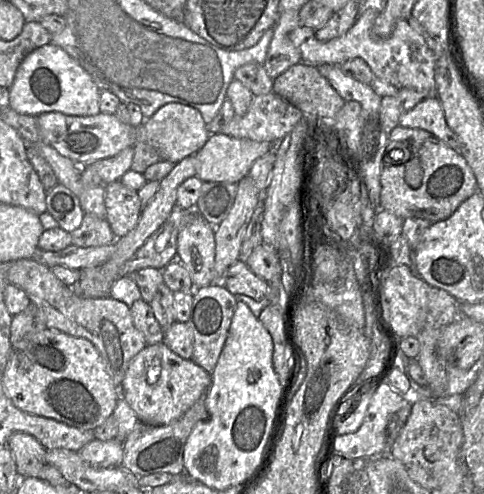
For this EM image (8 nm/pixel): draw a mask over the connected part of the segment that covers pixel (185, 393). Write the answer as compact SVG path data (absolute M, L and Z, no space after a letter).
M161 342L147 345L131 360L121 384L121 396L133 409L139 422L168 425L206 394L211 381L210 373L192 359L183 359Z

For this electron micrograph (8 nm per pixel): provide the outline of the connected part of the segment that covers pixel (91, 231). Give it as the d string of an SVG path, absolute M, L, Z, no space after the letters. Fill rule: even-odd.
M86 213L80 226L71 232L72 245L98 247L110 244L116 237L106 219Z

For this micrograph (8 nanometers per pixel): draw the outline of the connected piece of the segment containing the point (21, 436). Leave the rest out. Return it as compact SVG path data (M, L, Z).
M15 432L7 441L7 446L15 460L18 476L39 478L40 470L46 464L46 449L41 443L30 434Z

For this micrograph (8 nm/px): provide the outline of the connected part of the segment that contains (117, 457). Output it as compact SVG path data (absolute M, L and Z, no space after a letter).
M94 439L77 452L83 460L94 467L120 467L123 460L123 441Z

